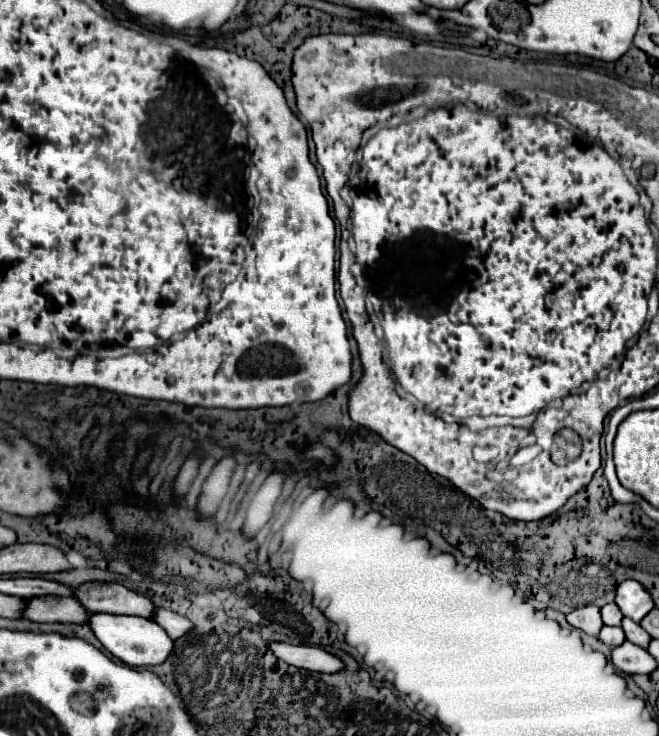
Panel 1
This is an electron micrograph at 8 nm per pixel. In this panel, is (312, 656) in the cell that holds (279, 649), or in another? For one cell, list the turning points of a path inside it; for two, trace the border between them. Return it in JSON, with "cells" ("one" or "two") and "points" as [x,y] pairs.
{"cells":"one","points":[[296,651]]}

